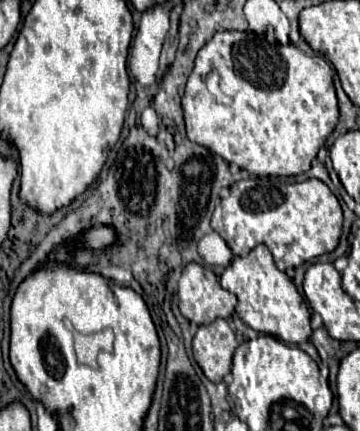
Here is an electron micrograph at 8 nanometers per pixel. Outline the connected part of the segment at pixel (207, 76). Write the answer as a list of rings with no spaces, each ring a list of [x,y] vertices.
[[[217,32],[197,54],[195,58],[195,68],[187,80],[187,88],[183,94],[183,112],[185,112],[185,126],[187,126],[187,136],[191,142],[209,148],[213,154],[221,156],[227,162],[237,164],[239,168],[247,170],[253,176],[295,176],[301,172],[307,172],[311,168],[313,158],[317,156],[319,148],[325,144],[327,136],[333,132],[337,120],[339,120],[339,106],[337,106],[337,96],[335,96],[335,86],[333,86],[333,70],[329,62],[321,56],[307,56],[303,50],[299,50],[293,44],[279,46],[279,44],[269,44],[265,38],[255,38],[251,32]]]

